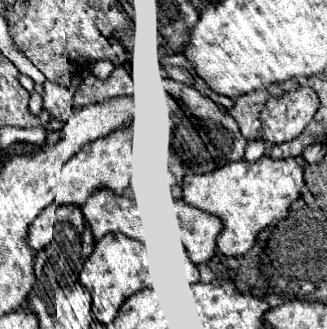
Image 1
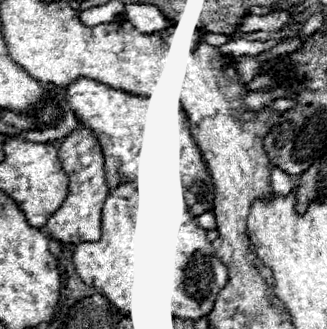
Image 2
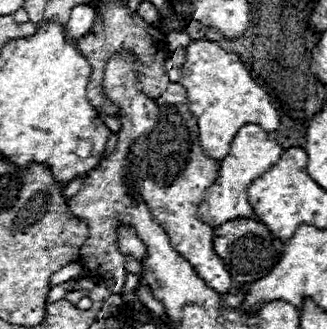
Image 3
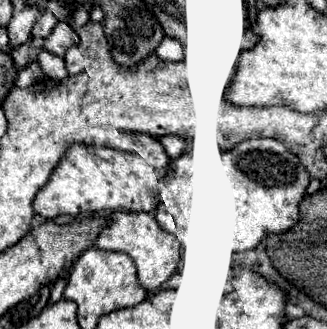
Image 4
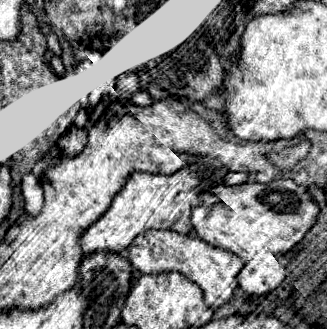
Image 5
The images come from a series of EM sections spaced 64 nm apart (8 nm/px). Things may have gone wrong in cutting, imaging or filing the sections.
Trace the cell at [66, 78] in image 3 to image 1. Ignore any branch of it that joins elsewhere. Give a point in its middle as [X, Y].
[255, 34]

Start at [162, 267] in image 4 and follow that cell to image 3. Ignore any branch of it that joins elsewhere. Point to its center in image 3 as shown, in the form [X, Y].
[252, 152]

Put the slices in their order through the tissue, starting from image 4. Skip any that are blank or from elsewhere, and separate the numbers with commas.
4, 2, 5, 1, 3

